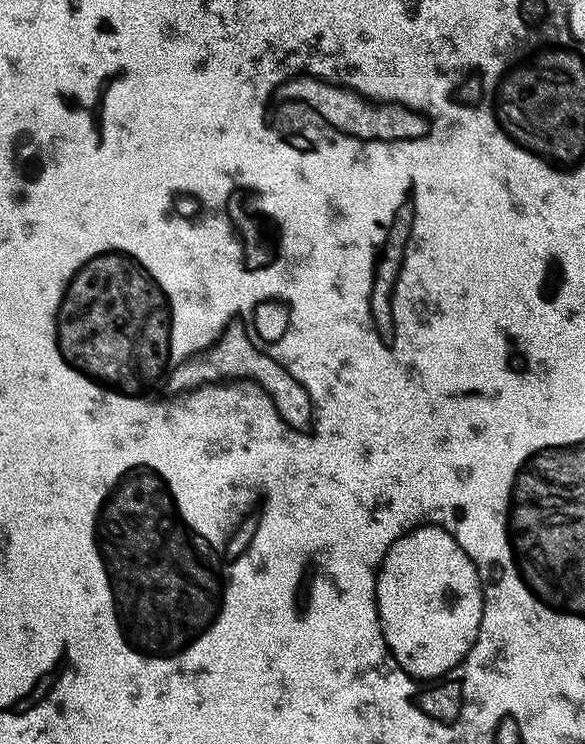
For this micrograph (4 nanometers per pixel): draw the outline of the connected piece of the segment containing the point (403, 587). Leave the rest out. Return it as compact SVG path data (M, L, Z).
M425 524L422 528L413 528L386 550L376 573L376 609L386 646L398 666L402 666L404 674L414 680L431 682L458 666L466 658L470 646L474 646L482 622L484 585L474 562L466 550L454 542L452 535L432 524Z

